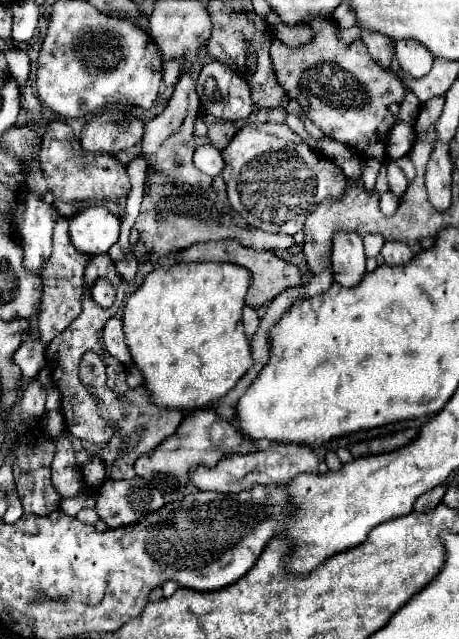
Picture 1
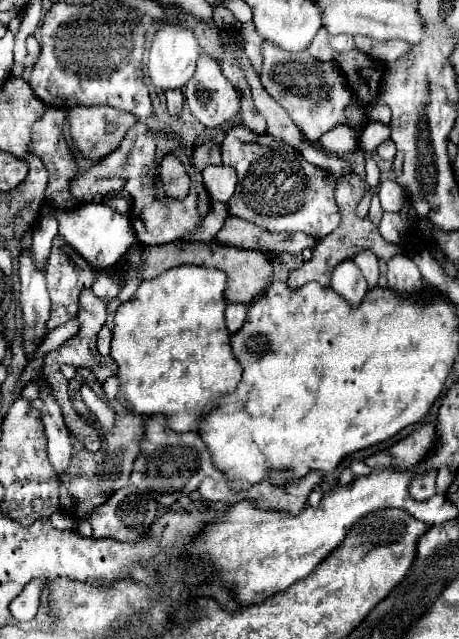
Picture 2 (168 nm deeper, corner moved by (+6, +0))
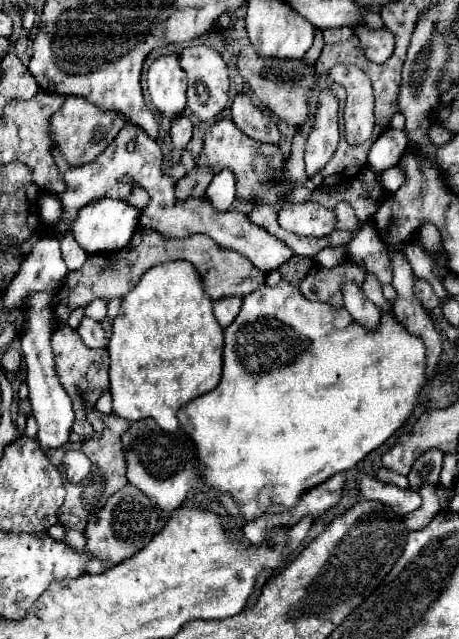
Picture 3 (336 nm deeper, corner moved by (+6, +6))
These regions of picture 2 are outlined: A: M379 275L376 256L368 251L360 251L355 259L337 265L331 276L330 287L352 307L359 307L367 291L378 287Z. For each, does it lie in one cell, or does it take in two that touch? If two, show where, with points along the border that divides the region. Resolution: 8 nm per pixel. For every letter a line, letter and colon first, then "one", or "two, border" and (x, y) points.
A: two, border (354, 259), (356, 267), (369, 288)

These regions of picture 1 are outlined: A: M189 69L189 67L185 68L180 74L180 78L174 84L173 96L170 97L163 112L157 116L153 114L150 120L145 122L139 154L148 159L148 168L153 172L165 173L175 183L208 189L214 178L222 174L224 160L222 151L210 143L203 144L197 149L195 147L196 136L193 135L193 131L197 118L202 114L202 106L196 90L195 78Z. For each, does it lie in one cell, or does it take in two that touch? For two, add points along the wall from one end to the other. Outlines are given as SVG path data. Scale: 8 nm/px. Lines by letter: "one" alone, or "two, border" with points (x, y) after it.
A: two, border (195, 148), (191, 159), (193, 164), (213, 179)

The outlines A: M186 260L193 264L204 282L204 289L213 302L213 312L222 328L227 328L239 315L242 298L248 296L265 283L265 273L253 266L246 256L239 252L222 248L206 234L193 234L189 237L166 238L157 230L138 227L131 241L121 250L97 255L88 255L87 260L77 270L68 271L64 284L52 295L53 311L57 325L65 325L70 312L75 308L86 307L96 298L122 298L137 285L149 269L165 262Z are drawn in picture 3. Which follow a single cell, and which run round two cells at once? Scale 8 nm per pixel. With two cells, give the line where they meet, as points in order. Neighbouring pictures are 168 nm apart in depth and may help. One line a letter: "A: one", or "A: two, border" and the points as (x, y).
A: two, border (241, 299), (237, 296), (226, 296), (214, 301)

